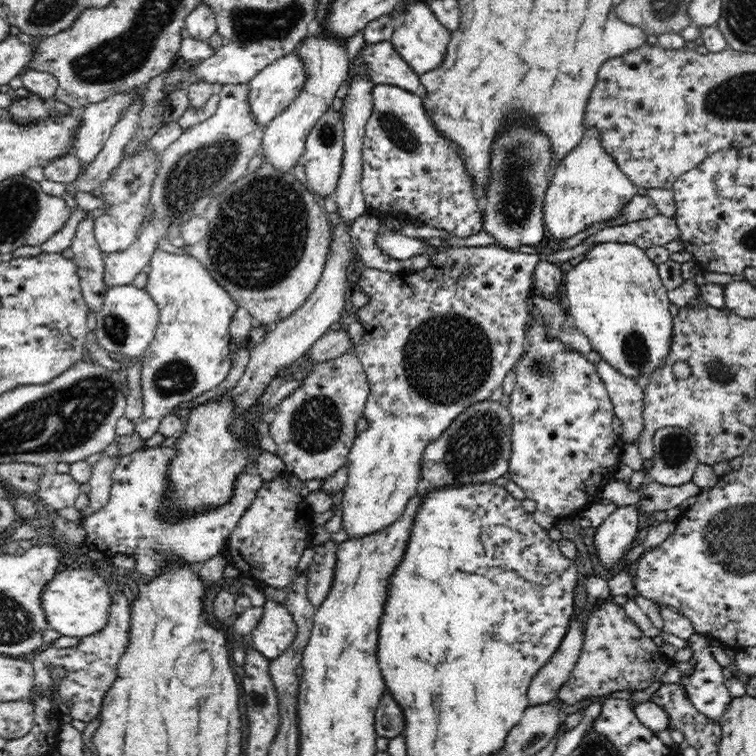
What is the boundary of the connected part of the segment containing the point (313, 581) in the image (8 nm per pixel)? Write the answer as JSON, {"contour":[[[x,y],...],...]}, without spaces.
{"contour":[[[326,541],[315,550],[314,561],[307,567],[307,595],[311,603],[318,608],[323,600],[326,600],[334,580],[337,544]]]}

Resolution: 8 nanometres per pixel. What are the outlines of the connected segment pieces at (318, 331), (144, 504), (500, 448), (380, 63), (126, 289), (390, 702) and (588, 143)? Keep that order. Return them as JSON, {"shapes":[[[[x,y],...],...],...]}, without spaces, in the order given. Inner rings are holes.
{"shapes":[[[[342,224],[333,230],[331,252],[328,255],[326,268],[319,278],[314,292],[308,296],[306,302],[295,310],[288,318],[273,326],[272,332],[268,334],[263,343],[249,350],[250,359],[244,375],[233,388],[231,395],[239,410],[250,408],[254,402],[258,402],[268,391],[274,382],[274,376],[278,370],[287,368],[300,358],[304,352],[322,337],[334,322],[339,322],[341,312],[344,310],[344,298],[348,290],[348,264],[354,258],[354,248],[347,232],[347,226]]],[[[158,446],[138,449],[130,455],[120,457],[112,473],[109,503],[102,510],[81,520],[86,531],[85,544],[105,554],[131,556],[135,562],[134,573],[148,578],[160,574],[164,556],[173,556],[189,564],[199,564],[210,560],[212,556],[218,556],[238,521],[246,509],[250,508],[264,480],[255,471],[242,473],[227,505],[168,521],[160,517],[160,510],[166,494],[166,472],[174,456],[174,449]]],[[[485,400],[469,406],[422,455],[422,478],[434,488],[490,483],[509,471],[512,434],[510,411],[499,402]]],[[[390,41],[376,44],[364,42],[355,58],[360,58],[360,66],[365,72],[362,75],[368,75],[375,85],[400,87],[419,97],[426,94],[419,74],[402,59]]],[[[133,285],[112,286],[107,290],[104,304],[95,318],[97,343],[128,368],[142,361],[144,352],[155,339],[159,308],[144,289]]],[[[387,691],[380,700],[375,714],[375,728],[378,737],[397,738],[406,730],[406,719],[396,699]]],[[[587,128],[582,140],[559,162],[545,193],[543,214],[550,234],[559,241],[572,238],[596,223],[610,221],[620,215],[625,205],[638,195],[635,185],[617,165],[601,143],[599,128]]]]}

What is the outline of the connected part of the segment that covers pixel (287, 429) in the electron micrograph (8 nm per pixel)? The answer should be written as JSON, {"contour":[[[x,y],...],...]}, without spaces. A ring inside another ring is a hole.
{"contour":[[[355,352],[315,363],[303,385],[284,398],[269,422],[271,437],[285,469],[302,481],[326,479],[348,463],[350,447],[359,435],[356,422],[364,416],[370,383]]]}

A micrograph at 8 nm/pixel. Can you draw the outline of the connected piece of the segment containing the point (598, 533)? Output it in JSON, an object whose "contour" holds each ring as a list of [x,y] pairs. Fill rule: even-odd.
{"contour":[[[636,505],[618,507],[596,527],[591,549],[596,552],[599,564],[606,572],[610,573],[626,556],[639,528]]]}

